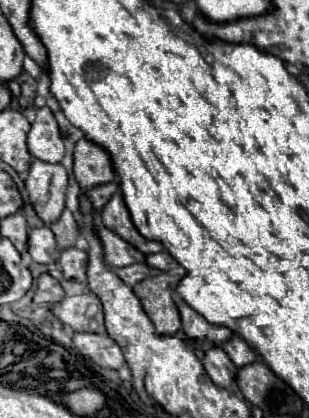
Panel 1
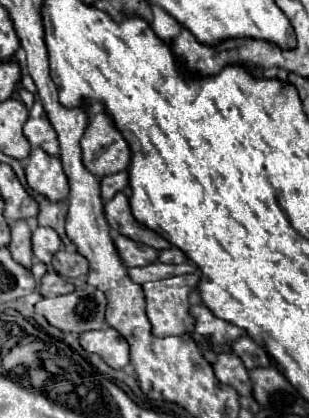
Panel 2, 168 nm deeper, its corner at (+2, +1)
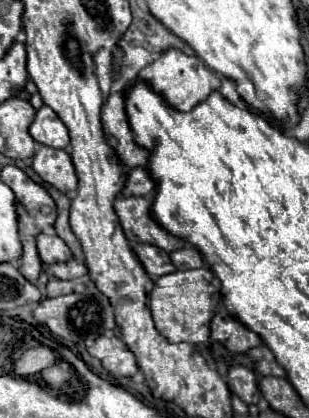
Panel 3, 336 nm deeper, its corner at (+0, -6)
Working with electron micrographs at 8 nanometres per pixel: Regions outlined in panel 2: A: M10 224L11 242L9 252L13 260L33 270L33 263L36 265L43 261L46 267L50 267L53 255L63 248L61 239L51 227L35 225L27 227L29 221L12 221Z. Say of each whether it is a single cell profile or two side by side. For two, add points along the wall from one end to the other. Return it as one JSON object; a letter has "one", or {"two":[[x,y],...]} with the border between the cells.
{"A":{"two":[[33,227],[31,230],[31,251],[35,261]]}}

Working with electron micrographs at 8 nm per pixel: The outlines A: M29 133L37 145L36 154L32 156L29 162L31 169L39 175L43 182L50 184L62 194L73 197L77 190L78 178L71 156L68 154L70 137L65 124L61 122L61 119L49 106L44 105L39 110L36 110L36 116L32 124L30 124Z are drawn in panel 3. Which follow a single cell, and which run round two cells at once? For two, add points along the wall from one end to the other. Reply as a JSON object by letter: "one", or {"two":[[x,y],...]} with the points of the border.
{"A":{"two":[[37,146],[41,144],[57,149],[67,149]]}}

